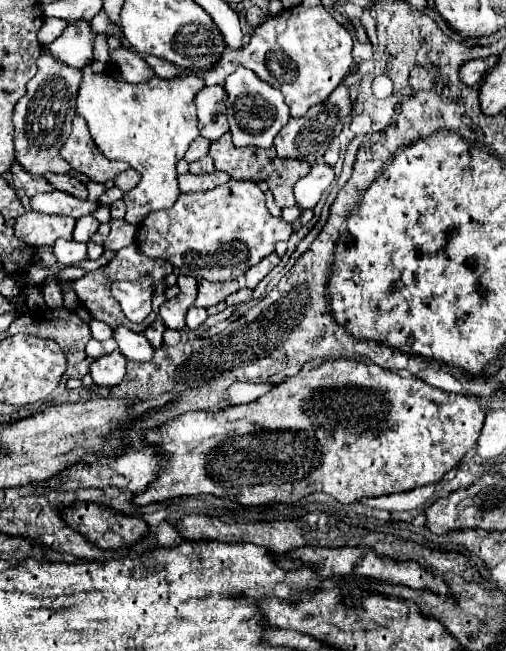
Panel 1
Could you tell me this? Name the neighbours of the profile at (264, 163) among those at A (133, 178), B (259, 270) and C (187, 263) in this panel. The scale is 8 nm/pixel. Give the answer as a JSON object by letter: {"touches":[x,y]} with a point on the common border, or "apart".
{"A":"apart","B":"apart","C":{"touches":[243,179]}}

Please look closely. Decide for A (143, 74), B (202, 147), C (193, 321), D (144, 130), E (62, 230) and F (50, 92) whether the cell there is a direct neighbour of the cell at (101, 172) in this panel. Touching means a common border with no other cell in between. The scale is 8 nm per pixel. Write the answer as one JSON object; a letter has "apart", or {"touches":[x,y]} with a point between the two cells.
{"A":"apart","B":"apart","C":"apart","D":{"touches":[97,145]},"E":"apart","F":{"touches":[65,142]}}

